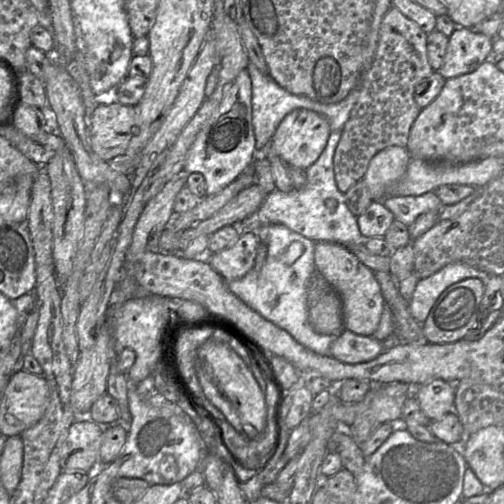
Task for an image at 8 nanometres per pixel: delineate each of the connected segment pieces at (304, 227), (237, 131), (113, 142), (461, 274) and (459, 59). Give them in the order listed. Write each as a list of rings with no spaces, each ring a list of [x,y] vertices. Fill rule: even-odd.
[[[335,130],[331,131],[330,136],[328,138],[326,147],[324,151],[321,153],[319,158],[309,167],[306,169],[306,175],[307,175],[307,182],[306,184],[300,188],[300,189],[293,189],[290,192],[283,192],[281,190],[274,190],[273,192],[270,192],[266,195],[263,203],[258,208],[258,210],[253,213],[251,216],[247,217],[240,225],[244,228],[248,228],[248,230],[254,230],[256,232],[256,235],[260,236],[261,243],[265,243],[267,245],[267,257],[265,260],[264,265],[259,271],[255,271],[254,268],[252,268],[245,276],[242,278],[228,281],[228,288],[229,290],[236,295],[240,300],[242,300],[247,306],[249,306],[251,309],[259,313],[263,318],[266,320],[272,322],[276,326],[280,327],[281,329],[288,332],[298,343],[303,345],[304,347],[312,350],[313,352],[320,354],[320,355],[329,355],[329,349],[332,344],[332,342],[335,340],[335,338],[338,335],[322,335],[313,330],[311,327],[309,320],[308,320],[308,300],[307,300],[307,291],[308,291],[308,284],[311,279],[311,277],[316,273],[316,266],[314,261],[314,250],[315,250],[315,244],[318,242],[333,242],[338,243],[343,246],[347,245],[358,245],[358,244],[365,244],[365,240],[367,240],[360,232],[359,226],[357,223],[357,217],[350,211],[346,204],[345,200],[345,194],[342,193],[337,185],[335,180],[335,174],[334,174],[334,154],[335,150],[337,148],[337,145],[340,141],[340,138],[342,136],[342,130]],[[327,199],[334,199],[337,203],[335,210],[330,210],[326,206],[326,200]]]
[[[244,69],[237,75],[232,84],[227,84],[224,87],[223,98],[218,108],[199,131],[189,150],[184,170],[189,174],[201,173],[206,182],[206,196],[211,196],[233,182],[253,162],[256,156],[257,147],[252,118],[252,82],[248,70]]]
[[[117,101],[99,104],[89,119],[92,150],[104,161],[124,157],[136,125],[135,106]]]
[[[451,263],[429,277],[419,279],[410,300],[409,311],[421,325],[443,291],[449,286],[469,278],[486,281],[490,276],[462,263]]]
[[[456,27],[448,37],[443,64],[437,71],[447,80],[475,71],[492,56],[492,38],[470,28]]]

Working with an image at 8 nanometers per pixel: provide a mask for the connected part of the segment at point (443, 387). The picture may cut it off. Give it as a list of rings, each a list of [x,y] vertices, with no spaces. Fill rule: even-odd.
[[[434,379],[423,385],[408,385],[410,396],[415,396],[420,408],[431,421],[439,420],[454,410],[455,387],[453,384],[442,379]]]

